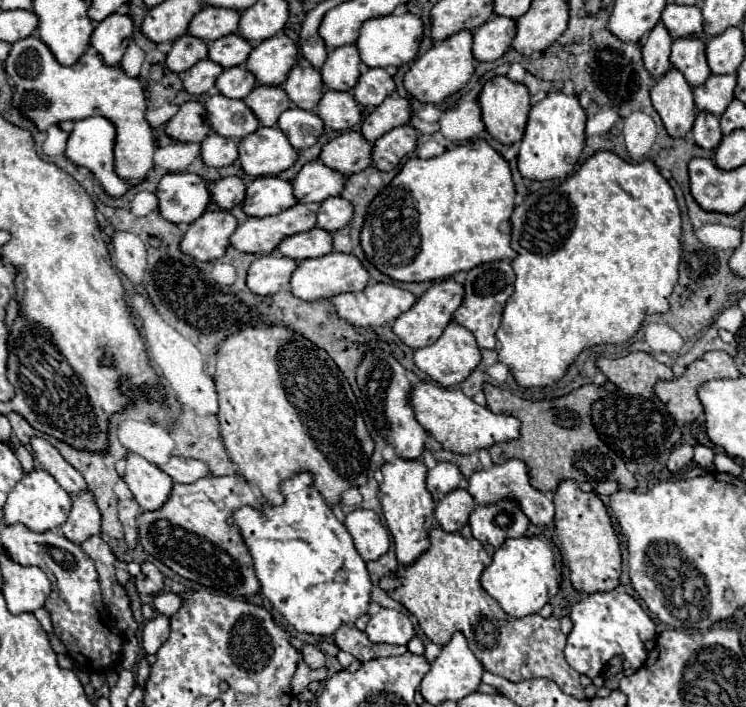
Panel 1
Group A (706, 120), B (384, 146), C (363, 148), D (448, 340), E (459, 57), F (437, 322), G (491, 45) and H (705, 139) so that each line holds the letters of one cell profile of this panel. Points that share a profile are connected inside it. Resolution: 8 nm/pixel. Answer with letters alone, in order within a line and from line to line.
A H
B
C
D
E
F
G

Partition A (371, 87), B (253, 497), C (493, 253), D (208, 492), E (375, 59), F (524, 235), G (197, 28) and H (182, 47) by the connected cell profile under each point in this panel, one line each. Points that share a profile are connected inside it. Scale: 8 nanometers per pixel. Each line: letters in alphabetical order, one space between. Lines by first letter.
A
B D
C
E
F
G
H

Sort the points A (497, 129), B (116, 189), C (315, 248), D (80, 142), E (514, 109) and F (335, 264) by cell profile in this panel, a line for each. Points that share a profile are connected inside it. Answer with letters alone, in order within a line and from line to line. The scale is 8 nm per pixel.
A E
B D
C
F

